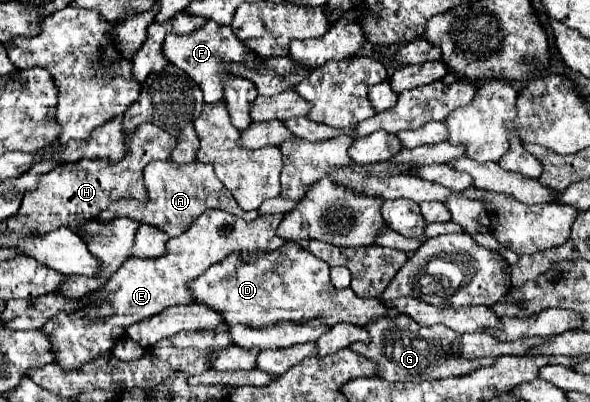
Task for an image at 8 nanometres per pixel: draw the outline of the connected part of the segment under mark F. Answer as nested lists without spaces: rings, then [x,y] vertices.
[[[206,21],[202,27],[198,27],[190,35],[172,35],[172,33],[166,35],[164,57],[168,63],[186,71],[196,81],[196,85],[204,93],[206,103],[222,101],[224,97],[222,77],[226,77],[228,73],[226,69],[222,69],[222,61],[242,61],[246,65],[254,65],[254,61],[258,61],[258,55],[250,53],[250,49],[244,49],[244,45],[238,41],[238,37],[234,37],[230,27],[222,27],[214,21]]]

